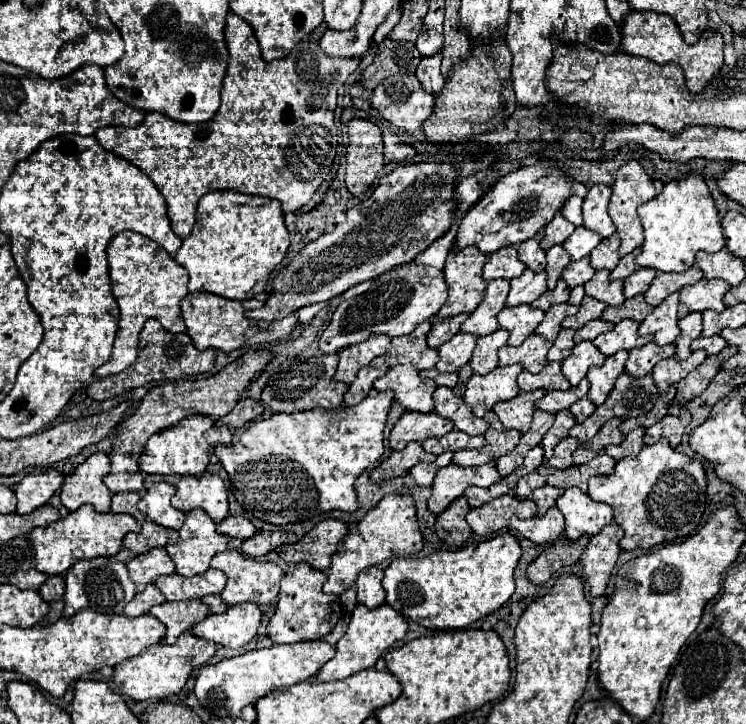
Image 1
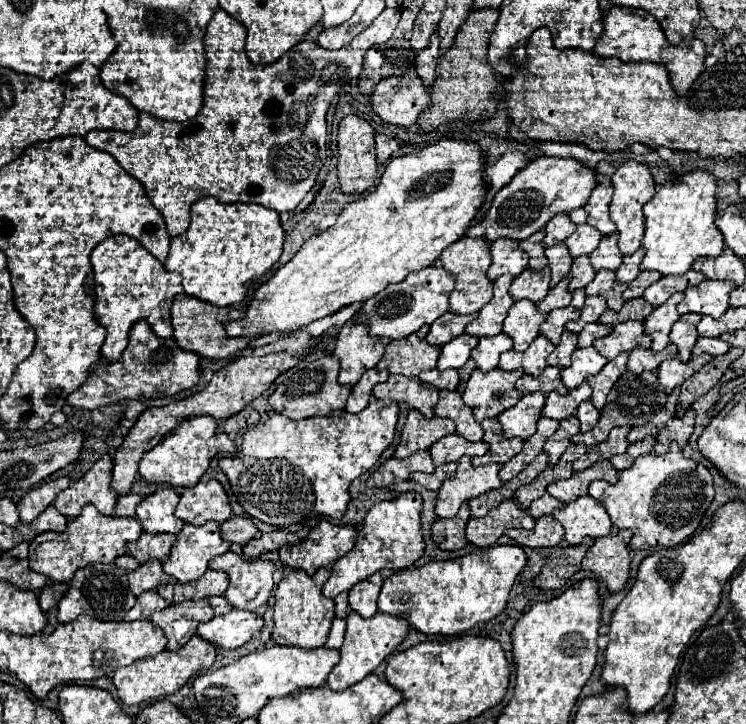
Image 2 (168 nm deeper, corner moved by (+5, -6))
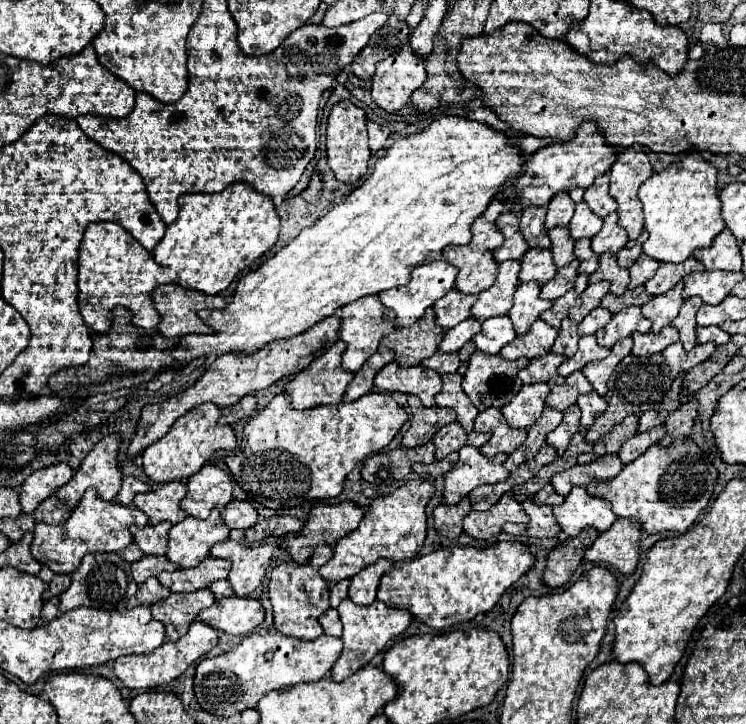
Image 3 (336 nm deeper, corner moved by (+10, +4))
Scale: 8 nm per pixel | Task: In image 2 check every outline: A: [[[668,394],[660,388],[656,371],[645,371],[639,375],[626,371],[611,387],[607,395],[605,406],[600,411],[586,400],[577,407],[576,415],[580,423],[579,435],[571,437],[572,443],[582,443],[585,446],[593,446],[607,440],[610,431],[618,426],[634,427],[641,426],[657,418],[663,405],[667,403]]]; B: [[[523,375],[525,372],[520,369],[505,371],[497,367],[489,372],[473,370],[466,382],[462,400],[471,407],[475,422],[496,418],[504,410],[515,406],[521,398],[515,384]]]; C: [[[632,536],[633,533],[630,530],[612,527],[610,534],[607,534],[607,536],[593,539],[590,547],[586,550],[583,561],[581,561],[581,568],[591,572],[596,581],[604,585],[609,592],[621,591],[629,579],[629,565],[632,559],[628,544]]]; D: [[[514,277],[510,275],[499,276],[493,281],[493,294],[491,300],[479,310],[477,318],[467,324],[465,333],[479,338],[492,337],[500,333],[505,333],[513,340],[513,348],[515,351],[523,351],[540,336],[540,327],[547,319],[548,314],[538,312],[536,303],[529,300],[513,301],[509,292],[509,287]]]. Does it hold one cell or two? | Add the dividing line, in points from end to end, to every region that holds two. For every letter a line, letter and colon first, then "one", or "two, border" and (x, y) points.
A: two, border (600, 411), (598, 420), (591, 429), (589, 431), (580, 431)
B: one
C: one
D: two, border (514, 301), (502, 321), (502, 332)

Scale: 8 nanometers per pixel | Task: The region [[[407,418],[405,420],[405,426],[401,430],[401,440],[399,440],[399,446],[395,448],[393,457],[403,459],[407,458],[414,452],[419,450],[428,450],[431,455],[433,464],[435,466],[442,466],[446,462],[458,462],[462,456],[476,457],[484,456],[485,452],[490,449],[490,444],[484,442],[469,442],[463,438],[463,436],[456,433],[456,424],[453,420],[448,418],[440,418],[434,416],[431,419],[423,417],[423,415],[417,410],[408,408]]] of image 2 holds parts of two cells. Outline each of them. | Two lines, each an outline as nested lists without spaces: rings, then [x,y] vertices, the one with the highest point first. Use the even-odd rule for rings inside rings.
[[[408,408],[405,426],[401,430],[399,446],[395,448],[393,457],[407,458],[419,450],[428,450],[441,438],[456,433],[456,424],[448,418],[434,416],[431,419],[423,417],[417,410]]]
[[[453,433],[437,440],[431,448],[429,448],[429,455],[431,455],[433,464],[435,466],[442,466],[446,462],[458,462],[462,456],[476,457],[484,456],[485,452],[490,449],[490,444],[484,442],[469,442],[463,436]]]

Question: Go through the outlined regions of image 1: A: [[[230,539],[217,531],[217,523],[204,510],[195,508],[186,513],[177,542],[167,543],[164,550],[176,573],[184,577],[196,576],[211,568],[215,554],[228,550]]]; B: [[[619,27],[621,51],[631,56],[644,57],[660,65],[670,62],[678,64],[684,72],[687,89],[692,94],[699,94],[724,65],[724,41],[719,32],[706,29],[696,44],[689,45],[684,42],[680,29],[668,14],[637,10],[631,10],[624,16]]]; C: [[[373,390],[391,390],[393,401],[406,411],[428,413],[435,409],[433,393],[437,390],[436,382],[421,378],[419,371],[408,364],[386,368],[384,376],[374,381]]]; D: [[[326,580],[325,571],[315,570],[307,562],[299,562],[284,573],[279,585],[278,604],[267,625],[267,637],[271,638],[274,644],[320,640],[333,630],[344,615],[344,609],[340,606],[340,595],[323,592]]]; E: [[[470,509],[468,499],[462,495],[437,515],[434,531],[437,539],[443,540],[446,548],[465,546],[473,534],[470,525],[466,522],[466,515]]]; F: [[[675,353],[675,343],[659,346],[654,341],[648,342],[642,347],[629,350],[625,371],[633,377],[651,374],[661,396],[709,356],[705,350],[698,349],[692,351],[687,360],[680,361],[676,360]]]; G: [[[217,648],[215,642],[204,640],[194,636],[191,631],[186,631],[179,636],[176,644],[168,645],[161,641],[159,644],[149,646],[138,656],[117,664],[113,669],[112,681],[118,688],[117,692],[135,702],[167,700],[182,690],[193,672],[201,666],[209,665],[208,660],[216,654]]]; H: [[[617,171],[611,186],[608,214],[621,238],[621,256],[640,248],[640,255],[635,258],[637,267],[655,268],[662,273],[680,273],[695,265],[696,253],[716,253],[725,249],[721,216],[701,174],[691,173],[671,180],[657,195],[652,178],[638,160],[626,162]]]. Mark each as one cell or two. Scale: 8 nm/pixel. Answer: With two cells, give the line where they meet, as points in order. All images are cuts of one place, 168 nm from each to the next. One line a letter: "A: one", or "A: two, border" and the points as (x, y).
A: one
B: one
C: one
D: one
E: one
F: two, border (674, 357), (670, 356), (661, 359), (653, 367), (651, 373)
G: one
H: two, border (657, 195), (643, 203), (636, 210), (644, 235), (641, 247)

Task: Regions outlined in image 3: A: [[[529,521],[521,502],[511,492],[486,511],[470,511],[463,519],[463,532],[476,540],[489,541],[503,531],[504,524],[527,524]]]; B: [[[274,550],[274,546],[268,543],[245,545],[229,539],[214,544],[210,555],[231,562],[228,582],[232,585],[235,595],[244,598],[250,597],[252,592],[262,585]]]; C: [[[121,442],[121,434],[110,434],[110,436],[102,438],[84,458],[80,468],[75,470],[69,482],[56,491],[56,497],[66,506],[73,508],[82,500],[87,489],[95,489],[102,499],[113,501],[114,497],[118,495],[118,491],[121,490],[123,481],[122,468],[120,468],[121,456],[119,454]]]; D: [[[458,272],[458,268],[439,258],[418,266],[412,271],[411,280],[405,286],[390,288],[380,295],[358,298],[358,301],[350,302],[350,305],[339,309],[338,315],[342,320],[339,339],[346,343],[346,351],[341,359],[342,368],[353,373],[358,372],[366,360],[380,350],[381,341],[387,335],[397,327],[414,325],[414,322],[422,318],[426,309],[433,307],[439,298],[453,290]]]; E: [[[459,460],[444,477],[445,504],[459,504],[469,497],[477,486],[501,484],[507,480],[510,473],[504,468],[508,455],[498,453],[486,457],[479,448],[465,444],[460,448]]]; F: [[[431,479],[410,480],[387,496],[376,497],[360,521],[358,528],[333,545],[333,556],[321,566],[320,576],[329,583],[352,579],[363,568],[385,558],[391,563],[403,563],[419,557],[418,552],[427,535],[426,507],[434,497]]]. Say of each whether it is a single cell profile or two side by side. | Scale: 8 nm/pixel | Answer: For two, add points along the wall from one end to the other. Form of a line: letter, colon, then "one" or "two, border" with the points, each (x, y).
A: one
B: one
C: one
D: two, border (379, 295), (379, 300), (394, 312), (394, 324), (396, 327)
E: one
F: one

